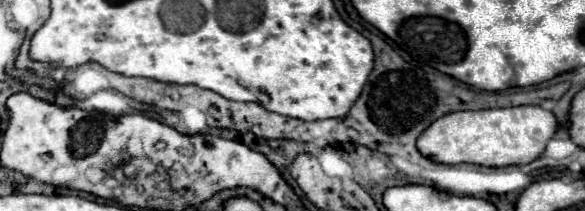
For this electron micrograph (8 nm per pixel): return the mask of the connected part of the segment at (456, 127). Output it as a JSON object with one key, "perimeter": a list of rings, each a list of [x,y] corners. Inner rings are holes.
{"perimeter":[[[506,107],[506,109],[482,109],[482,111],[454,111],[440,117],[424,129],[416,147],[424,157],[456,165],[474,163],[482,167],[506,167],[526,165],[544,153],[548,139],[556,133],[558,121],[552,111],[542,107]]]}

